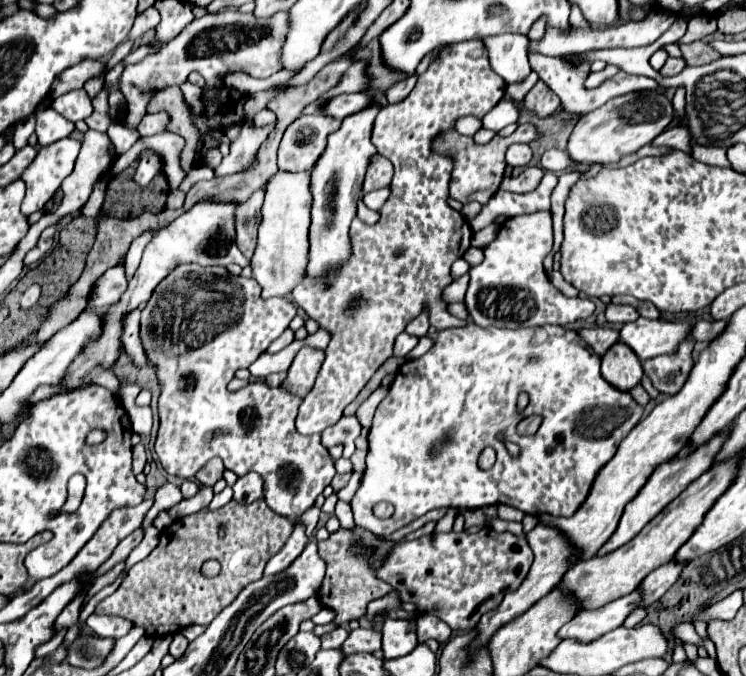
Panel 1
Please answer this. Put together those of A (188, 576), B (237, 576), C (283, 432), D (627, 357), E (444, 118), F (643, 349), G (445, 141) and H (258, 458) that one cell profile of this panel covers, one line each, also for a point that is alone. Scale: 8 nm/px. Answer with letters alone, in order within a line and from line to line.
A B
C H
D
E
F
G

